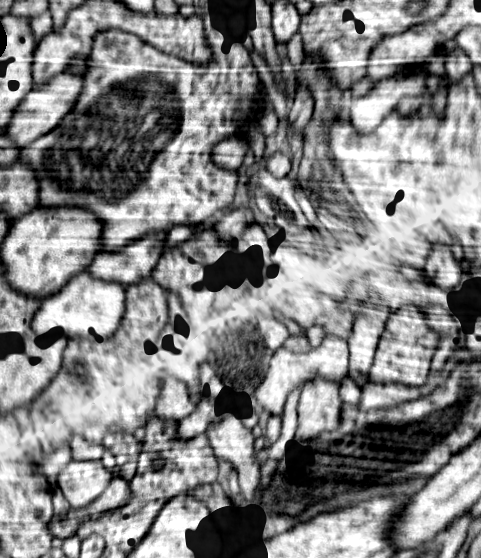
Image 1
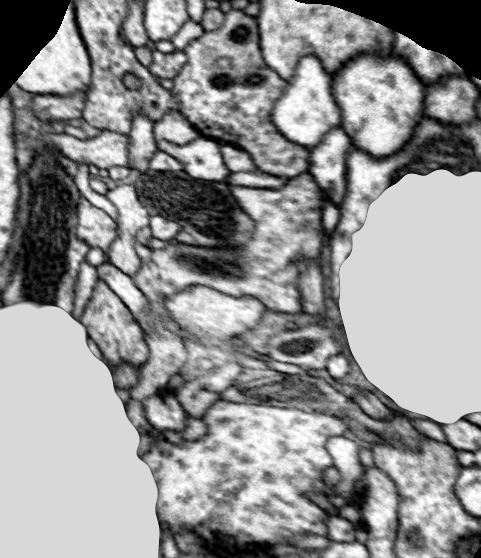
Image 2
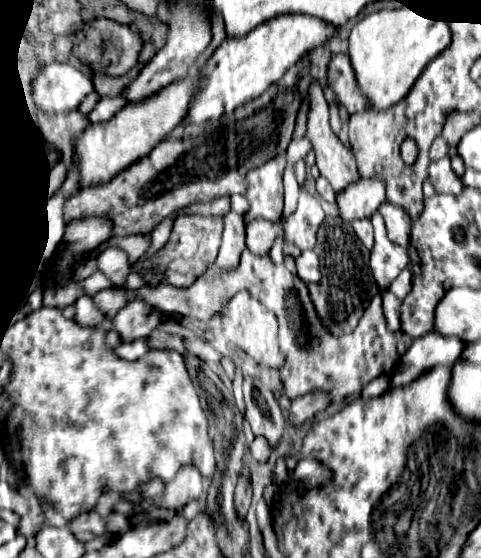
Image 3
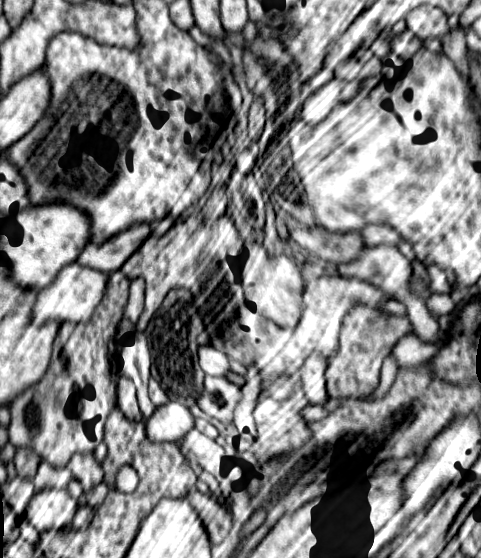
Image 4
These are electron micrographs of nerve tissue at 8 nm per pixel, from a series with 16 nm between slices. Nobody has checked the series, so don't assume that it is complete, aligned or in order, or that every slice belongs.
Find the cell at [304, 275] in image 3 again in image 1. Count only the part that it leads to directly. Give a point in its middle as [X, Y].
[276, 333]

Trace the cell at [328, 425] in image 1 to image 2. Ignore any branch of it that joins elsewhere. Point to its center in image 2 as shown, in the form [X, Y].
[96, 228]

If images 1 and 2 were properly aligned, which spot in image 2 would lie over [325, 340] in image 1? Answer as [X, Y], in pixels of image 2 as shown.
[138, 260]

